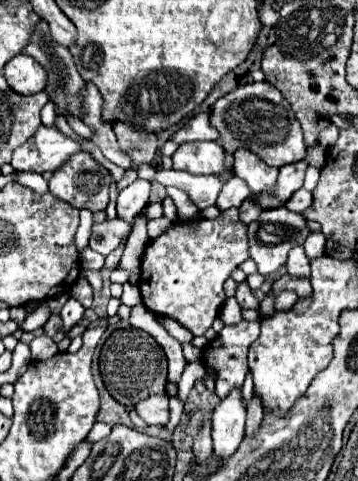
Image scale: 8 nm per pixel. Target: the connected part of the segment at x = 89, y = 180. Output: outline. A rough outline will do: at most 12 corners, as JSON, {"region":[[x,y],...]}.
{"region":[[76,153],[48,181],[76,209],[108,205],[110,173]]}

